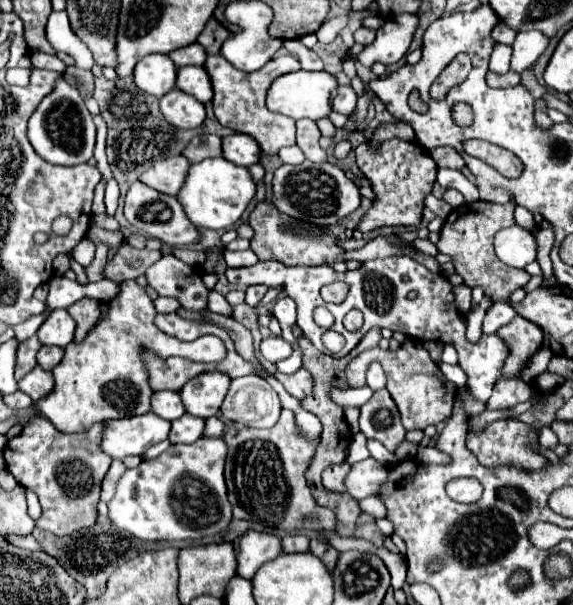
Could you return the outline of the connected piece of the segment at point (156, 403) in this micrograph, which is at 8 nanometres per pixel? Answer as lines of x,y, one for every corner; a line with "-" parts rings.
157,391
151,397
153,413
167,421
175,421
185,413
185,405
181,405
181,395
173,391

